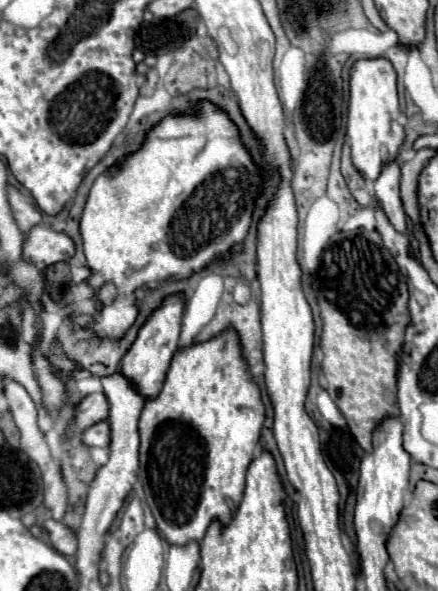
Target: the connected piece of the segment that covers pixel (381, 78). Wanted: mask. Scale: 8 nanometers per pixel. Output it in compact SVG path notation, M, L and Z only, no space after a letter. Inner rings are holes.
M387 59L357 61L353 65L347 139L351 147L353 165L363 175L363 179L375 181L387 163L397 161L401 145L405 141L405 129L401 125L395 69Z

